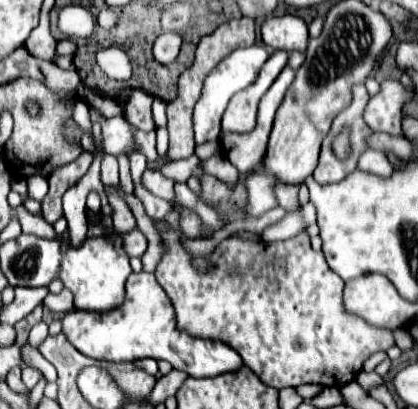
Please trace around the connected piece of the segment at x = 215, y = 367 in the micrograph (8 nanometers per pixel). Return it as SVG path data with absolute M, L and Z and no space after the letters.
M133 273L127 279L127 303L119 311L109 311L107 315L91 315L85 311L69 311L63 317L63 333L71 345L93 359L123 361L123 359L165 359L173 369L183 371L191 377L215 377L221 373L237 371L243 367L243 359L237 351L225 343L193 339L193 335L179 331L175 321L175 309L163 287L157 283L153 273Z

